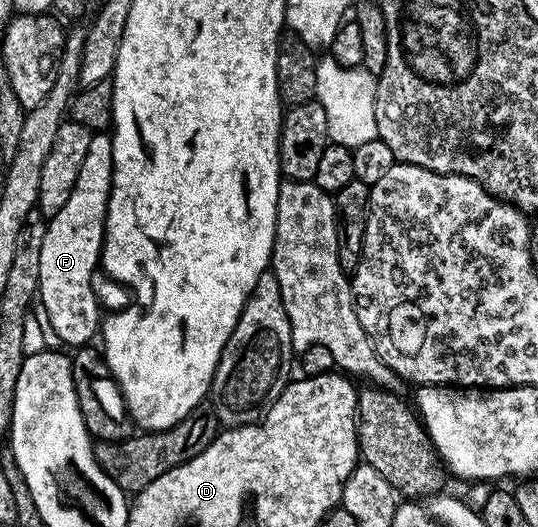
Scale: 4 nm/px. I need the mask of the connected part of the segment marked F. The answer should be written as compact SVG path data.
M92 133L89 140L89 152L85 152L85 164L81 164L81 172L77 176L77 184L69 196L65 208L57 216L47 222L45 244L41 244L41 276L39 277L38 296L44 301L45 312L49 316L49 324L56 339L63 341L64 347L78 348L88 345L91 337L101 330L99 306L95 303L95 294L91 291L91 277L101 262L103 252L103 234L107 223L107 205L113 180L113 144L110 133Z

